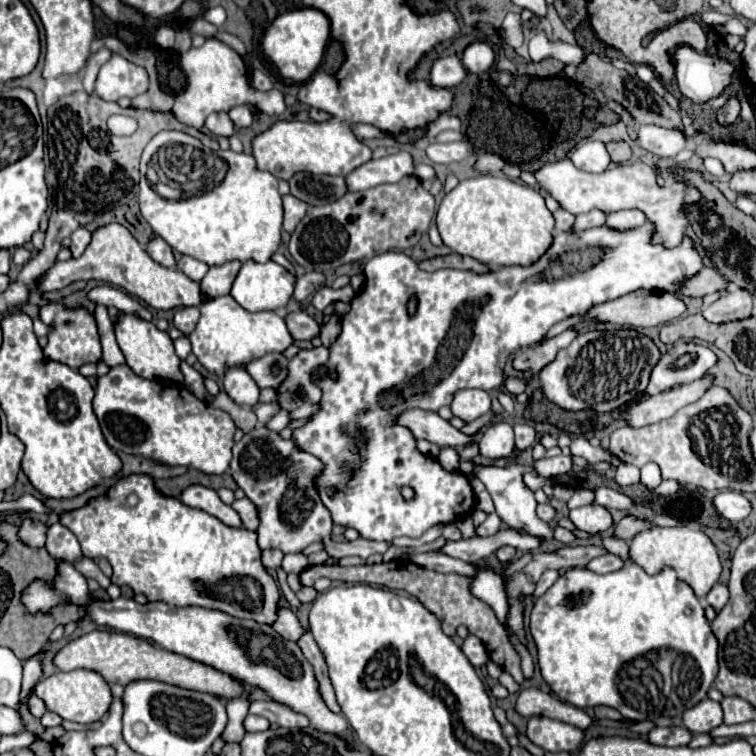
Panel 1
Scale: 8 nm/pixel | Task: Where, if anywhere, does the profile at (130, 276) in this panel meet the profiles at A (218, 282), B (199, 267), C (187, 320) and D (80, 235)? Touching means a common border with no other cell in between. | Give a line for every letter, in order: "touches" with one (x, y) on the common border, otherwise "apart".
A: touches (204, 291)
B: touches (187, 275)
C: touches (186, 306)
D: touches (85, 248)

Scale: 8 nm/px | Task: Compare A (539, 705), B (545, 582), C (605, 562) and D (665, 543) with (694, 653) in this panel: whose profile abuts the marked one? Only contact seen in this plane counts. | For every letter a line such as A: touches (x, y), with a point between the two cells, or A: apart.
A: touches (566, 702)
B: touches (550, 587)
C: touches (604, 573)
D: touches (675, 573)

